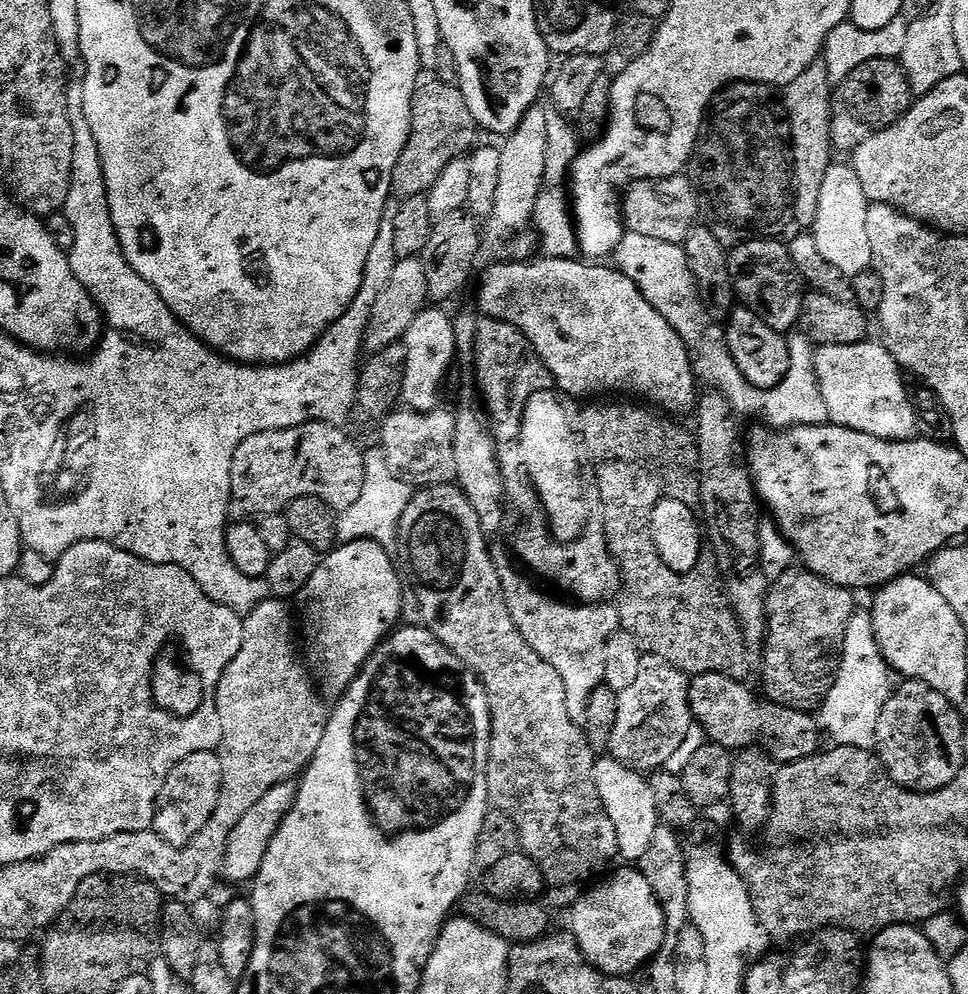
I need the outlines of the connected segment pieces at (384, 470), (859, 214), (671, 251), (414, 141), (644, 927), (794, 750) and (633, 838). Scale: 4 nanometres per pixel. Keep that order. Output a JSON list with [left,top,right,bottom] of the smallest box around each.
[[336,447,414,550],[810,162,873,278],[614,232,829,430],[392,70,477,198],[570,867,664,978],[688,674,822,766],[592,758,662,862]]

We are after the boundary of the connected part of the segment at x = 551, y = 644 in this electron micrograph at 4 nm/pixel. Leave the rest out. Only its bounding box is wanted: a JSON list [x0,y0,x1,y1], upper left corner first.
[491,547,620,721]

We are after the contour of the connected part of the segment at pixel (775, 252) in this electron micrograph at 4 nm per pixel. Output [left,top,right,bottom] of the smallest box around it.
[728,238,806,334]

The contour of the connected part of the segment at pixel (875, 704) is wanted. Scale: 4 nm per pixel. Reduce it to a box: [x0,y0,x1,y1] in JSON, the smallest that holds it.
[818,610,894,749]

